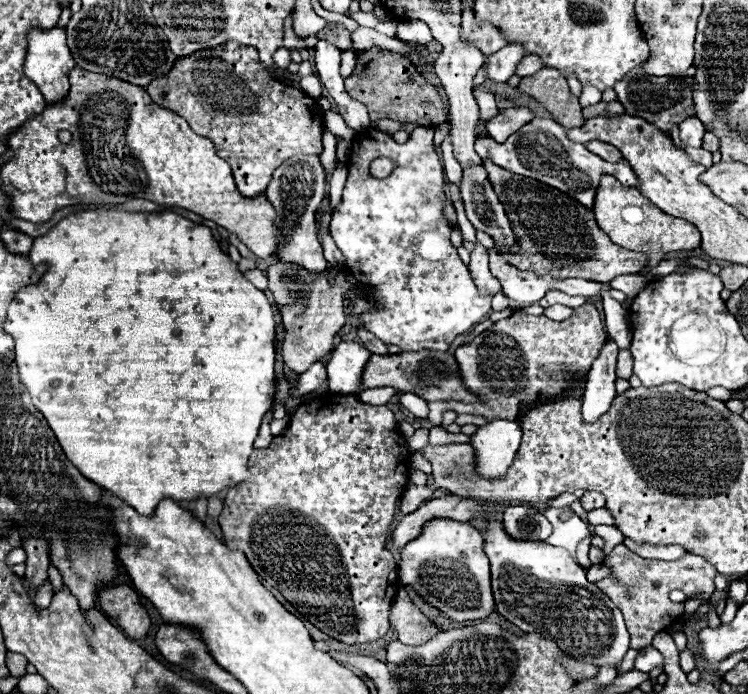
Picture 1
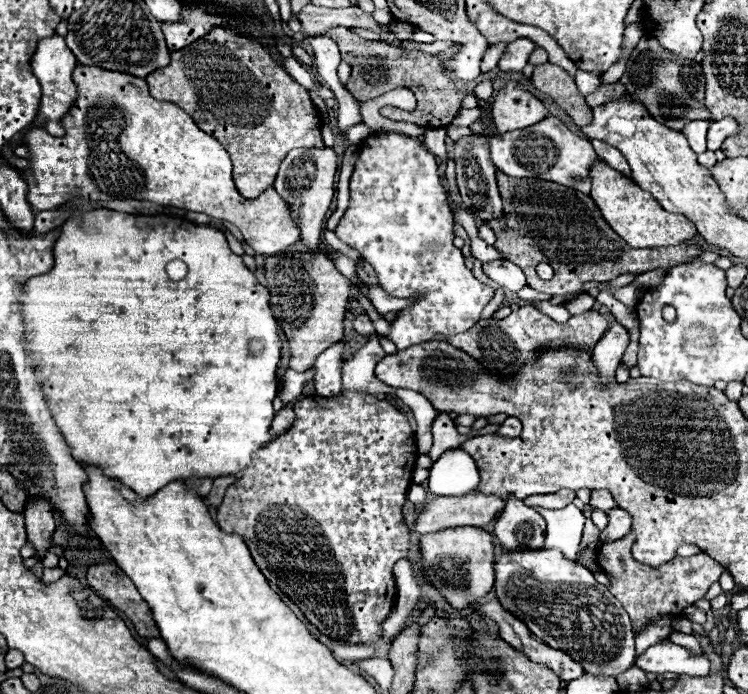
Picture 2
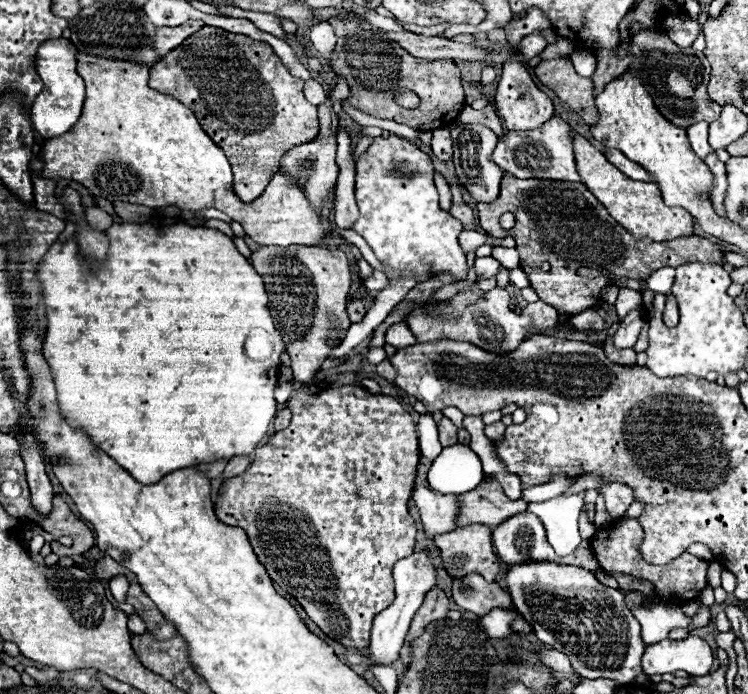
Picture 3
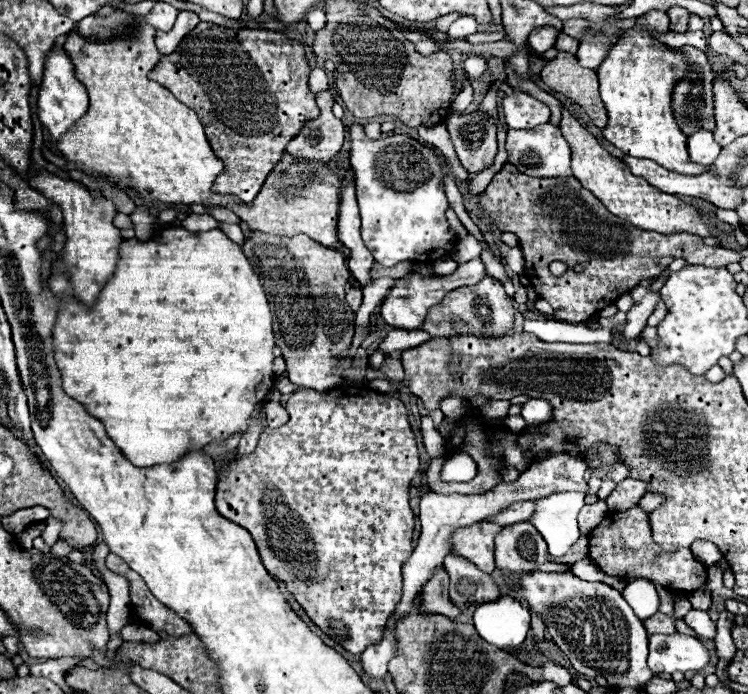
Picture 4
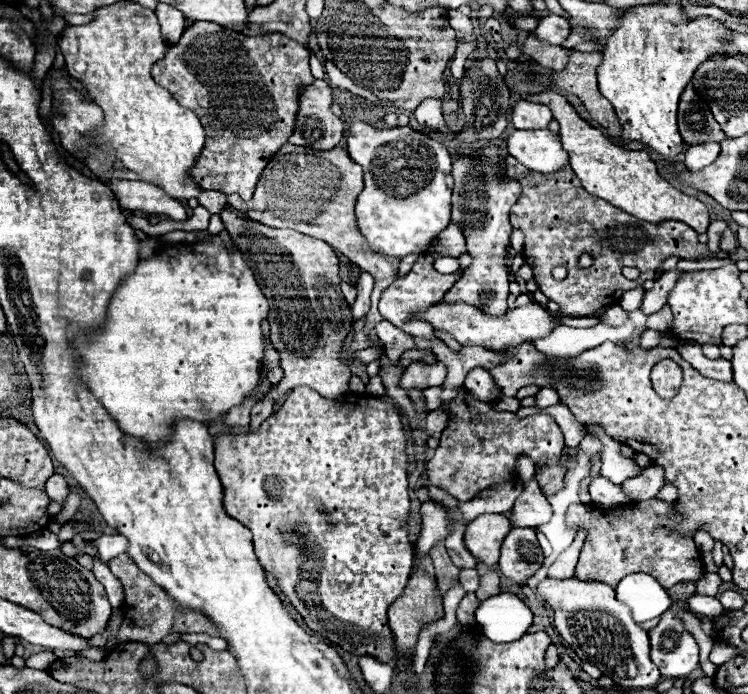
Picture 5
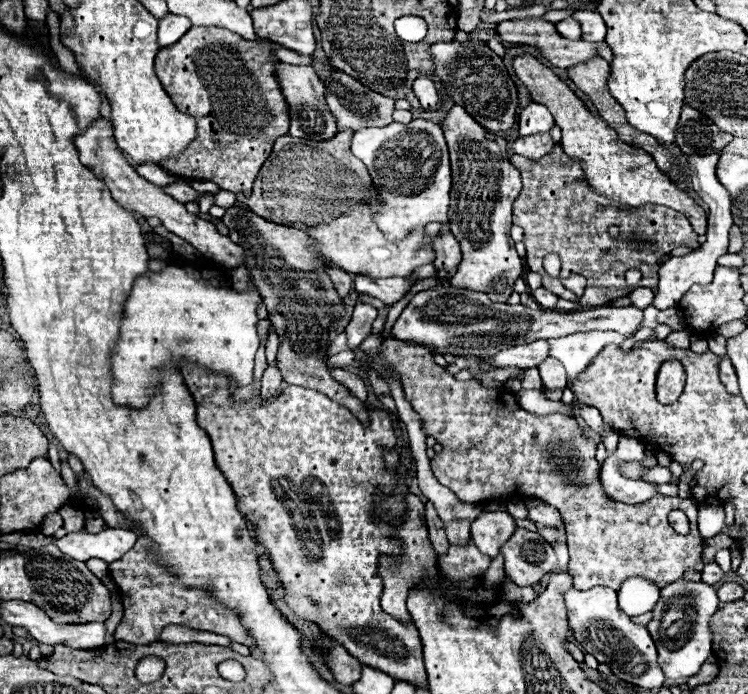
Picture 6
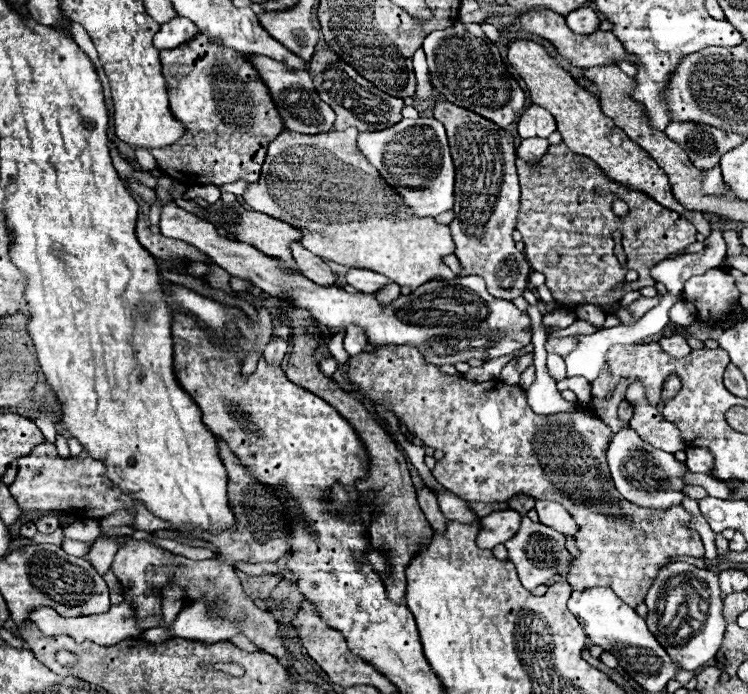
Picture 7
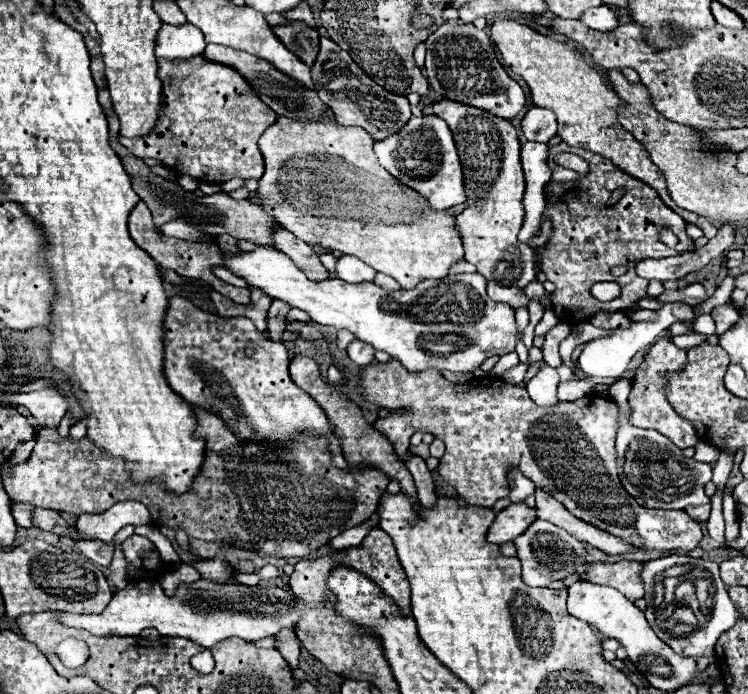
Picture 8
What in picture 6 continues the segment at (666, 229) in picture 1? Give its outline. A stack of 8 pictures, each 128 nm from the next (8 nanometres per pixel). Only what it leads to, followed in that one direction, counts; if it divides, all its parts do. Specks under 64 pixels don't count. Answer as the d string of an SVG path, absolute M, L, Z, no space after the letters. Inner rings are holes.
M522 54L514 58L514 70L516 76L524 82L534 102L540 102L548 106L552 112L556 126L562 128L562 148L572 158L578 160L586 172L586 180L590 186L600 192L602 196L610 196L612 200L620 200L620 204L626 206L642 206L642 204L658 204L668 206L676 212L682 212L688 216L692 228L698 234L706 232L706 212L686 194L682 192L652 160L648 152L642 152L642 148L634 148L618 138L614 130L608 126L606 120L596 118L584 102L566 86L562 78L558 78L550 68L546 68L538 58L530 54Z

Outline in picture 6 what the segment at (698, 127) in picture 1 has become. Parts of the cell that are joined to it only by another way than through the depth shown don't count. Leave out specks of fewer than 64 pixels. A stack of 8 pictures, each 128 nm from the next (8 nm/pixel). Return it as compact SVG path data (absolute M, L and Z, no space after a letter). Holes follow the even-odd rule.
M710 154L710 156L692 156L688 158L690 164L690 172L692 172L692 188L696 190L696 194L708 204L710 214L708 214L708 240L694 252L686 254L686 256L674 256L670 260L666 260L660 270L660 282L658 282L658 292L654 296L654 306L660 310L666 308L676 308L678 300L688 292L688 288L692 284L706 284L712 280L714 268L718 266L718 258L722 254L728 252L728 230L732 228L732 214L730 214L730 206L732 206L732 198L726 192L726 188L718 182L716 176L716 164L718 164L718 154Z

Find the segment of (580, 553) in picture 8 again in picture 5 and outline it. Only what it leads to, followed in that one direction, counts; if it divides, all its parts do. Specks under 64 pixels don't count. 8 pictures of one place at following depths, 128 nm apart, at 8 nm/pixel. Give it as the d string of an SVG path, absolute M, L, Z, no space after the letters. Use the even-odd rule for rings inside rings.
M514 528L502 542L498 568L516 584L526 584L542 568L544 552L536 540L534 528Z

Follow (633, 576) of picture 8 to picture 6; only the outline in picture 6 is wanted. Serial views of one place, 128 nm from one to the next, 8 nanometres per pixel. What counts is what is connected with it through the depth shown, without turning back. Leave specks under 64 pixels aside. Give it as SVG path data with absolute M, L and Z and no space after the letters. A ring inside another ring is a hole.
M386 338L380 346L376 358L364 356L360 368L364 372L374 370L380 378L386 376L386 368L402 384L406 400L412 404L416 414L422 420L422 430L426 436L436 438L442 444L442 451L431 459L431 470L440 484L456 492L462 502L482 502L500 496L522 496L536 498L546 504L552 504L562 512L565 523L567 547L569 551L570 578L576 590L588 590L592 586L606 586L620 590L622 582L628 576L642 576L652 580L656 586L664 586L682 578L686 570L702 570L702 552L705 541L698 534L698 504L690 498L678 496L658 496L644 504L622 504L606 496L600 482L600 464L596 460L596 442L594 438L584 436L584 428L578 422L564 414L554 416L534 416L520 408L516 396L502 388L484 388L476 380L460 382L444 368L440 368L432 352L424 346L412 346L394 338ZM670 510L686 512L690 520L690 534L676 534L668 522Z

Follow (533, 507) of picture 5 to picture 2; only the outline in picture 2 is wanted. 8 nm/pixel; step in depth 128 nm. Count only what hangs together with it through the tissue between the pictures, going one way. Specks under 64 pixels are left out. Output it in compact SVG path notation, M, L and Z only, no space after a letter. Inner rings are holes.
M558 490L554 494L534 495L523 500L527 506L540 506L547 509L564 508L566 504L570 504L576 498L576 494L572 490ZM470 492L466 496L438 496L426 504L414 524L420 534L456 526L486 526L504 510L504 500L496 494Z

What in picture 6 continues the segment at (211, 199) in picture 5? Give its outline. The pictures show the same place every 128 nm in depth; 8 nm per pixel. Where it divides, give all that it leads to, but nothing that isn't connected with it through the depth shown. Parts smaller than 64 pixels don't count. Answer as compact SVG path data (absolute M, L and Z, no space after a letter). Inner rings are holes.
M172 182L168 186L162 186L162 190L166 194L170 194L172 198L176 198L178 202L186 204L186 202L196 202L198 200L198 192L192 190L186 182ZM220 190L218 194L214 194L214 200L216 200L216 206L228 208L228 206L232 206L236 202L236 194L228 192L228 190Z

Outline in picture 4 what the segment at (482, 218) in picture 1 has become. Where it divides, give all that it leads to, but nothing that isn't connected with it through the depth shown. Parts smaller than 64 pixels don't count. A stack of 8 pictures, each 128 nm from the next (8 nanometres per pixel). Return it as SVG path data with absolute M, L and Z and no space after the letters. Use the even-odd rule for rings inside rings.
M472 112L466 116L452 114L446 120L456 154L462 166L470 172L482 172L496 156L496 120L486 112Z

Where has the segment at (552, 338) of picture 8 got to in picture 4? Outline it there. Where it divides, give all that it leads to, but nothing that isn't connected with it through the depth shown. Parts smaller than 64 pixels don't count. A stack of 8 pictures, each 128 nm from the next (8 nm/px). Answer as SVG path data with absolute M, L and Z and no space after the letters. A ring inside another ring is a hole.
M530 398L524 406L522 406L522 416L528 424L540 424L552 418L552 408L550 402L544 398Z

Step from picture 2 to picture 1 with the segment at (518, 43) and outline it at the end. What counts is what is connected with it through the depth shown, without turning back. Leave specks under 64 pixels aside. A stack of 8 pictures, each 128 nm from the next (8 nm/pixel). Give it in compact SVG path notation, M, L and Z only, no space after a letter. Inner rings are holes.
M508 44L506 48L498 50L488 58L488 78L494 82L506 82L510 76L514 76L524 54L522 44Z

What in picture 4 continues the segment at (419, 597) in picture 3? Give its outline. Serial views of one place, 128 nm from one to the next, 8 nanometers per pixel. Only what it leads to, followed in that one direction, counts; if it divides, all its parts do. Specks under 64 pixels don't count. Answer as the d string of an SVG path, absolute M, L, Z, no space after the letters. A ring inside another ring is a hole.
M560 452L556 456L548 456L546 460L538 460L534 462L524 474L520 474L514 482L500 482L498 486L494 486L492 490L484 492L484 494L438 494L438 492L428 492L422 496L420 500L420 524L422 524L422 534L418 538L418 544L412 552L412 556L406 560L404 568L402 568L402 576L404 576L404 592L402 592L402 600L396 606L394 614L390 616L390 620L386 622L382 640L374 646L368 646L362 652L362 666L364 672L370 678L384 678L388 674L386 664L396 656L394 652L394 634L392 628L396 624L396 620L400 620L402 616L406 616L406 612L410 612L410 604L414 602L414 596L422 590L422 586L426 584L426 580L434 574L434 568L438 568L444 560L444 556L450 552L450 538L458 528L482 522L488 516L496 516L502 510L506 510L510 504L514 502L522 502L522 500L540 500L542 496L550 496L550 492L560 492L560 490L576 490L576 492L586 492L588 486L584 482L584 470L586 470L586 462L580 456L570 456L566 452Z

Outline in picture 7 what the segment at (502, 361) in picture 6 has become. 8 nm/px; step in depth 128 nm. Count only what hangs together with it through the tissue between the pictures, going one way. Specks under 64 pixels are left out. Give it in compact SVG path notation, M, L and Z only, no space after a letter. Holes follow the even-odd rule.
M566 336L566 338L550 338L546 342L546 350L560 354L560 356L568 356L570 350L578 344L578 336Z

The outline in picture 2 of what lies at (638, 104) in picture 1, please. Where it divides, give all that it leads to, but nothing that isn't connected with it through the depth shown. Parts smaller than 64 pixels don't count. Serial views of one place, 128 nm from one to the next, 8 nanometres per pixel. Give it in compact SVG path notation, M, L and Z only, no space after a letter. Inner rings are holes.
M642 36L638 46L634 48L626 72L622 76L622 84L626 92L646 104L648 112L664 126L672 130L682 130L692 120L710 120L712 114L704 104L704 72L702 64L694 60L680 58L658 44L652 36Z

